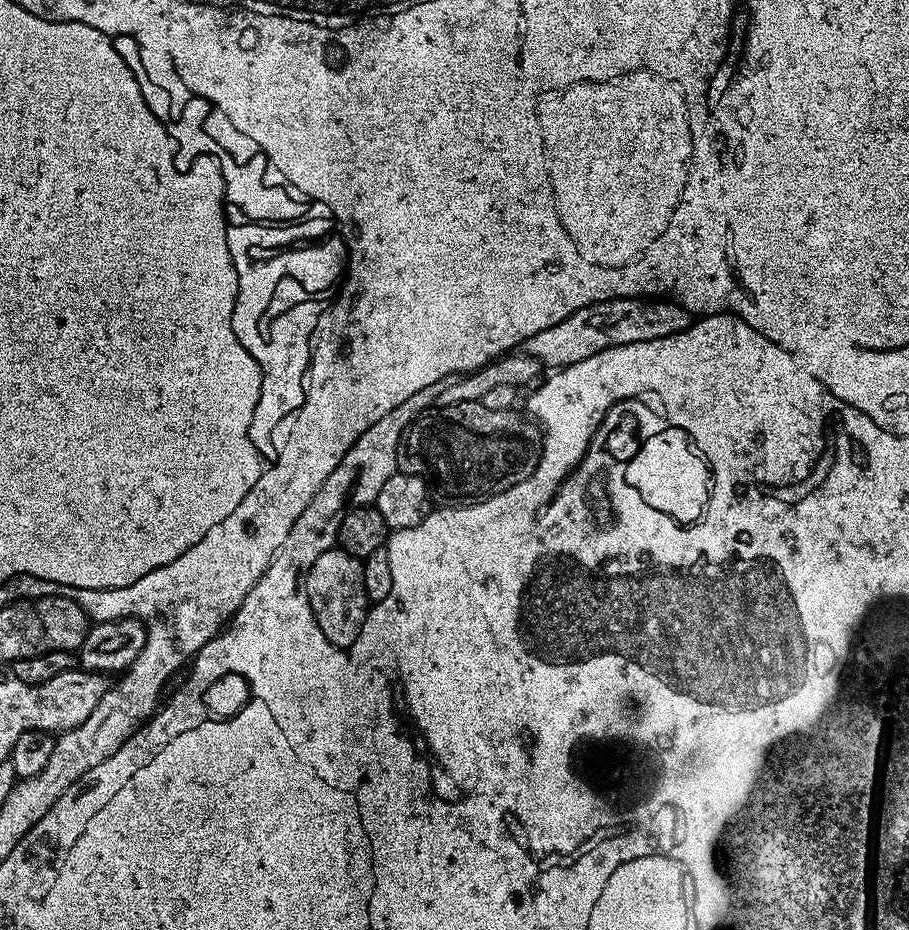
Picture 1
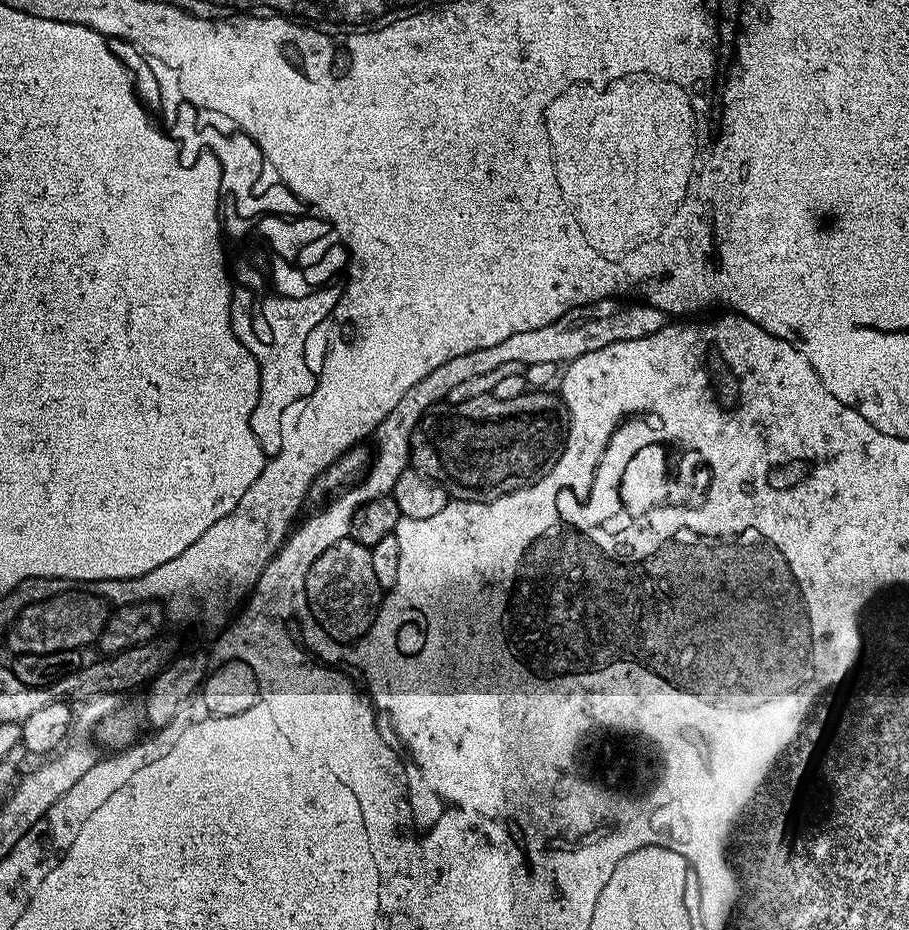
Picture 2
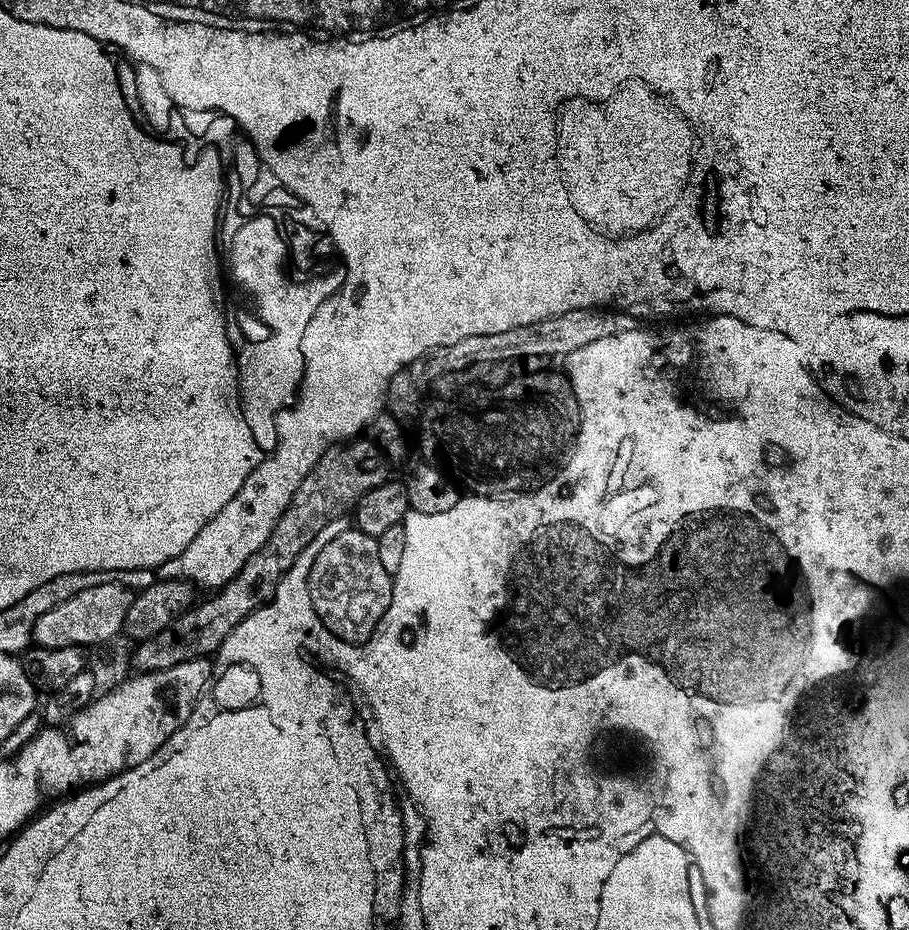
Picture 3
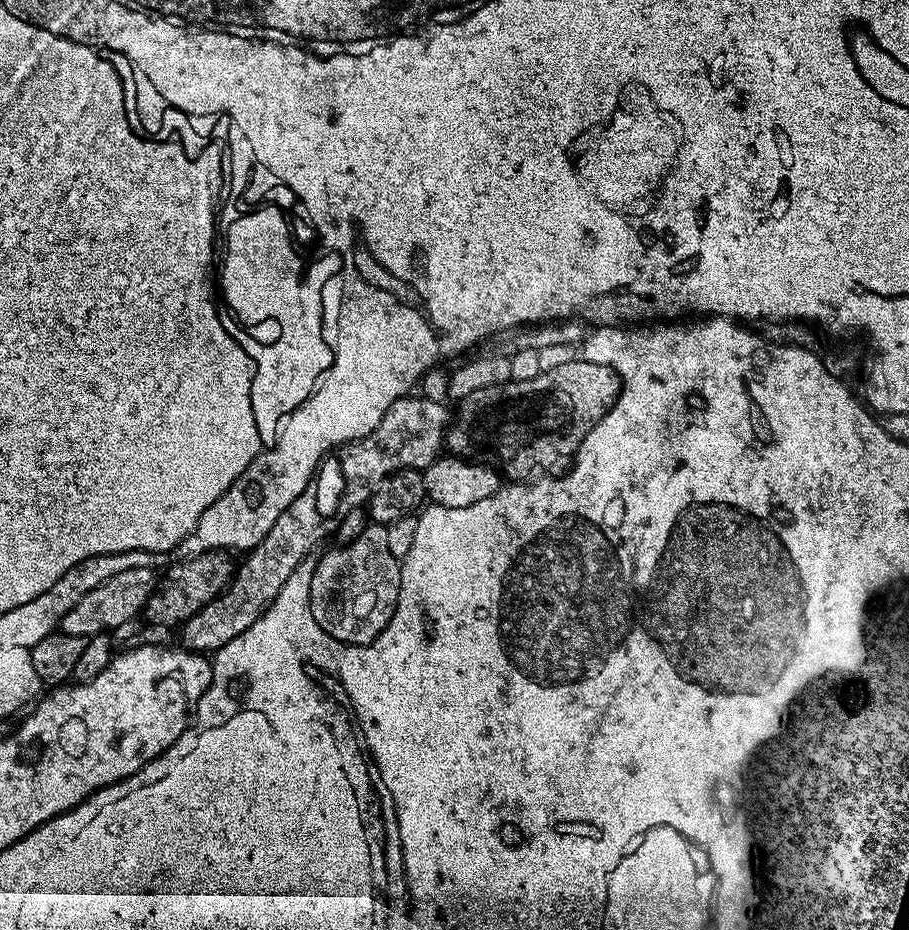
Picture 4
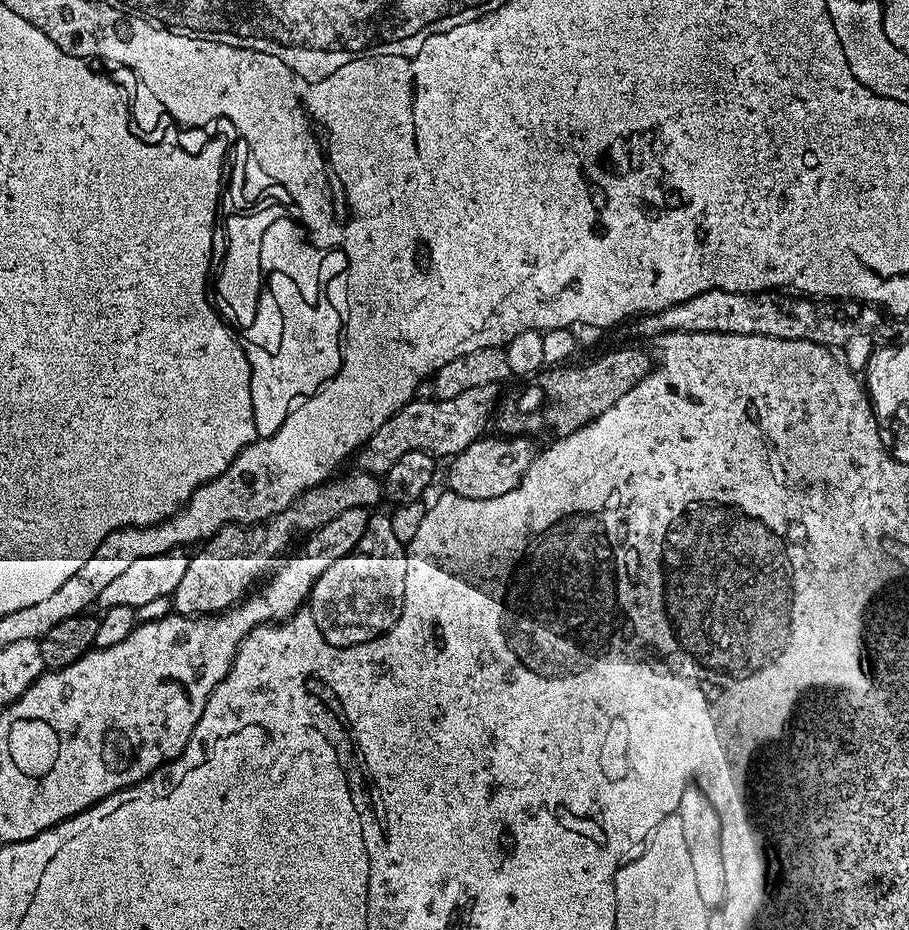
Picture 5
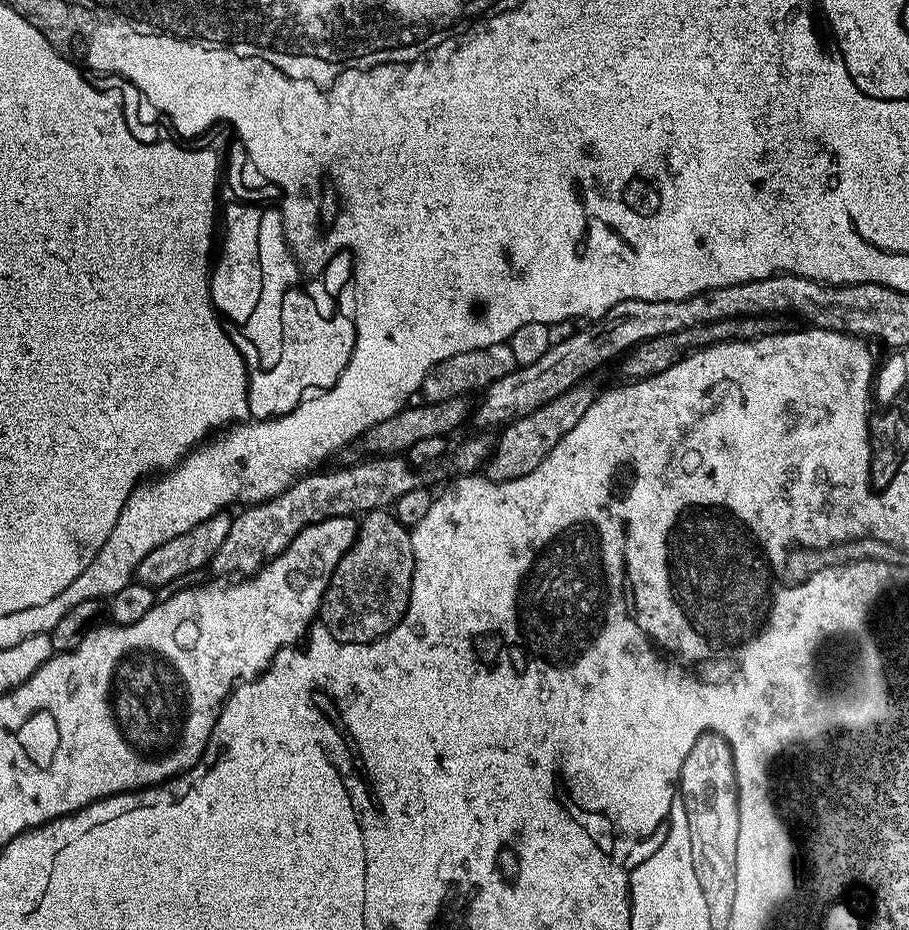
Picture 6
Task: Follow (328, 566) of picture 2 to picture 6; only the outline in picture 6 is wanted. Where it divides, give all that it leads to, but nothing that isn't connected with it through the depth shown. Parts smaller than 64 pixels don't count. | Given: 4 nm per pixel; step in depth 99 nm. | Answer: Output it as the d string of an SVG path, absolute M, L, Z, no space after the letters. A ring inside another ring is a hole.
M391 511L363 513L356 540L338 562L326 594L322 594L319 623L337 644L369 644L382 638L406 614L413 574L411 531L399 524Z

